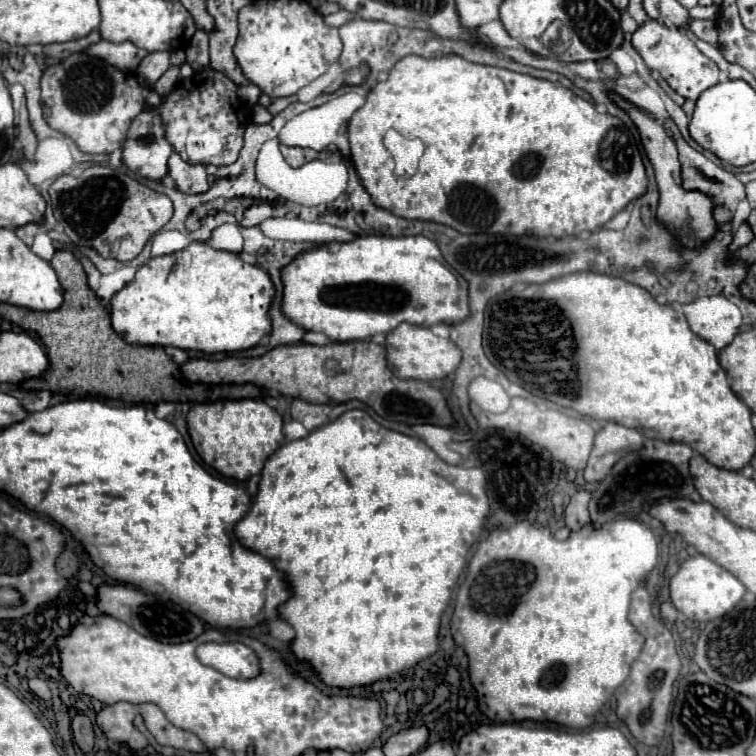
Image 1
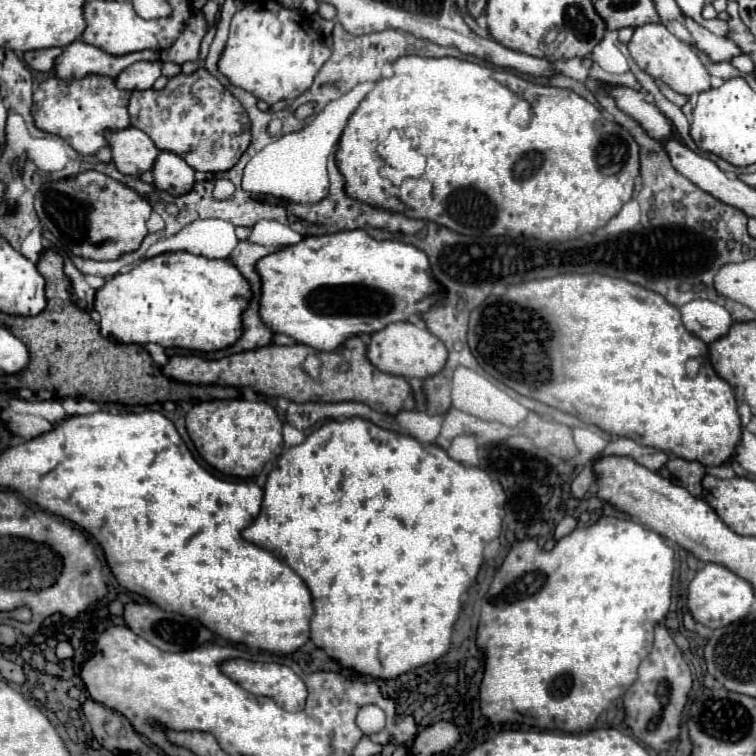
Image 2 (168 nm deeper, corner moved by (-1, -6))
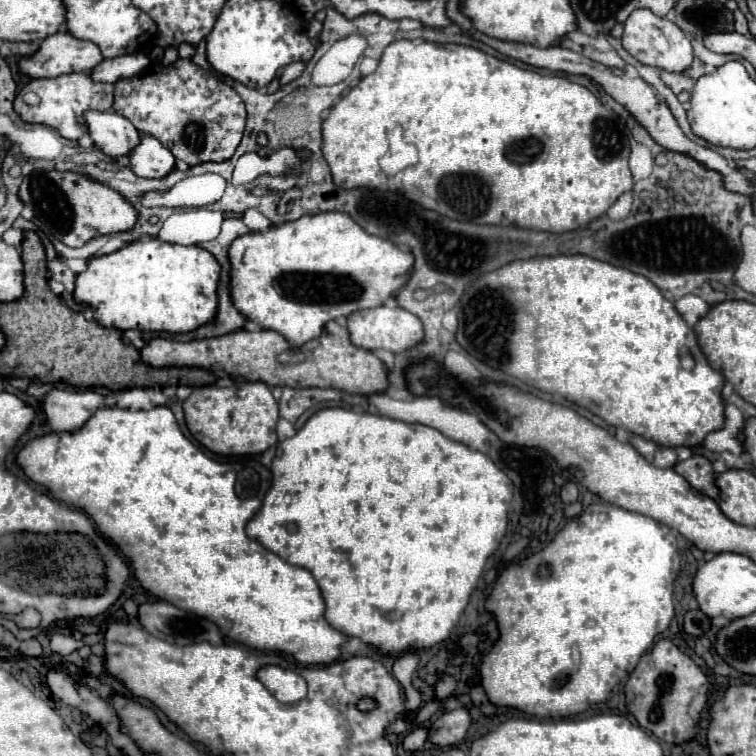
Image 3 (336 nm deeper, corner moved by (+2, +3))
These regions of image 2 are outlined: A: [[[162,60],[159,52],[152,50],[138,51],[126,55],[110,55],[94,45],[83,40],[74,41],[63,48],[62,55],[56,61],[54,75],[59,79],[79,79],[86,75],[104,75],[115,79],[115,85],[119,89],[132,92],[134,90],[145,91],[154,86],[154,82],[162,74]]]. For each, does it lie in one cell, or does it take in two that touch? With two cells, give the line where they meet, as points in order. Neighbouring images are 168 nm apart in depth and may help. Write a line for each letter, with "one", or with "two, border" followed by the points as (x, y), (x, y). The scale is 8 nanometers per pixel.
A: two, border (160, 59), (136, 61), (126, 66), (114, 78)

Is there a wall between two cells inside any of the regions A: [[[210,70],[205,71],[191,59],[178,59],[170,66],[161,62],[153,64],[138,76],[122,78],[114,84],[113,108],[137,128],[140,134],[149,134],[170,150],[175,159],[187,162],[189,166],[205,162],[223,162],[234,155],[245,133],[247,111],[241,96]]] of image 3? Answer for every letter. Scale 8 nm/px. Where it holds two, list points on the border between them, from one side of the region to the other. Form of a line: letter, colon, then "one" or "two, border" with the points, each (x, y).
A: one

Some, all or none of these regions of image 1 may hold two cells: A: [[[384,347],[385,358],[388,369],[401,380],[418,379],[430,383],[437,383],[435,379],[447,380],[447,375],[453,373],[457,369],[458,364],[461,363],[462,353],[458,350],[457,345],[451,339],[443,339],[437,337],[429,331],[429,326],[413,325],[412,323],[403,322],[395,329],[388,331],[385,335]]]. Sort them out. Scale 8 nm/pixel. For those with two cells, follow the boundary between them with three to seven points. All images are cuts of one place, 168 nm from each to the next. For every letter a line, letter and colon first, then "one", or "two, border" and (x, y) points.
A: one

